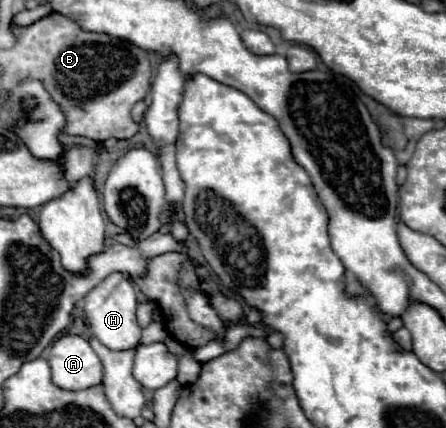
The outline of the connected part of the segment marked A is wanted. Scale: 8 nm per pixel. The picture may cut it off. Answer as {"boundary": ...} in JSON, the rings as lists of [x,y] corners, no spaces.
{"boundary":[[[80,335],[60,337],[50,351],[52,381],[60,389],[80,391],[102,383],[102,363],[92,351],[88,339]]]}

